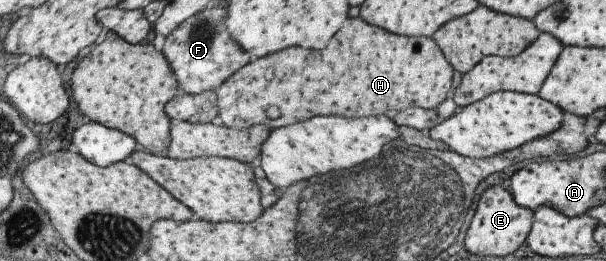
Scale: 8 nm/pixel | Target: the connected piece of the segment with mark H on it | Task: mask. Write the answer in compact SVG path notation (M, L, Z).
M347 17L339 26L337 34L329 38L323 50L297 50L289 46L281 52L251 59L245 66L225 79L215 91L219 120L226 127L245 129L255 125L273 128L284 127L307 120L311 116L379 116L397 112L407 107L430 109L449 98L452 66L431 37L406 37L383 30L378 26L365 24L361 17Z

